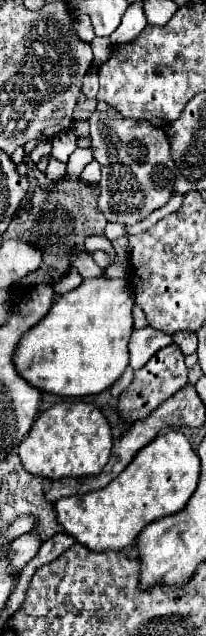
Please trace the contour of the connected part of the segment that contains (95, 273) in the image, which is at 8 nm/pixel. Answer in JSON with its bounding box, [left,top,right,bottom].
[72,253,104,279]

